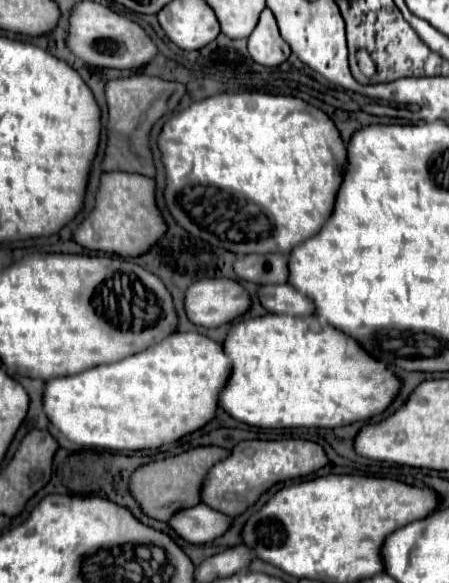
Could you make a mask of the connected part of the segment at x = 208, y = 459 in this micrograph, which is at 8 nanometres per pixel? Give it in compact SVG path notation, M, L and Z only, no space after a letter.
M196 447L196 449L188 449L184 453L178 453L174 457L166 457L160 461L140 465L130 477L130 483L128 483L130 495L140 503L140 509L144 515L158 519L158 521L164 521L172 513L176 513L178 509L194 507L200 503L198 491L200 491L200 485L208 473L208 469L224 457L228 457L226 449Z

